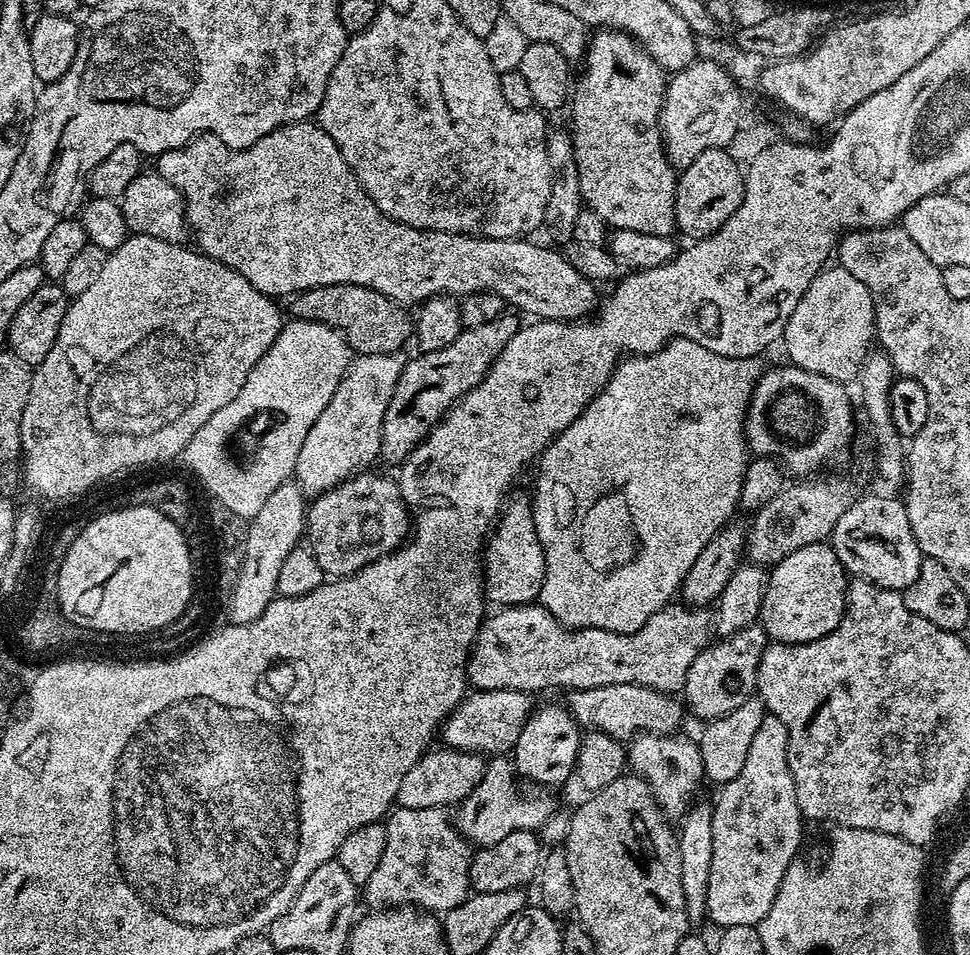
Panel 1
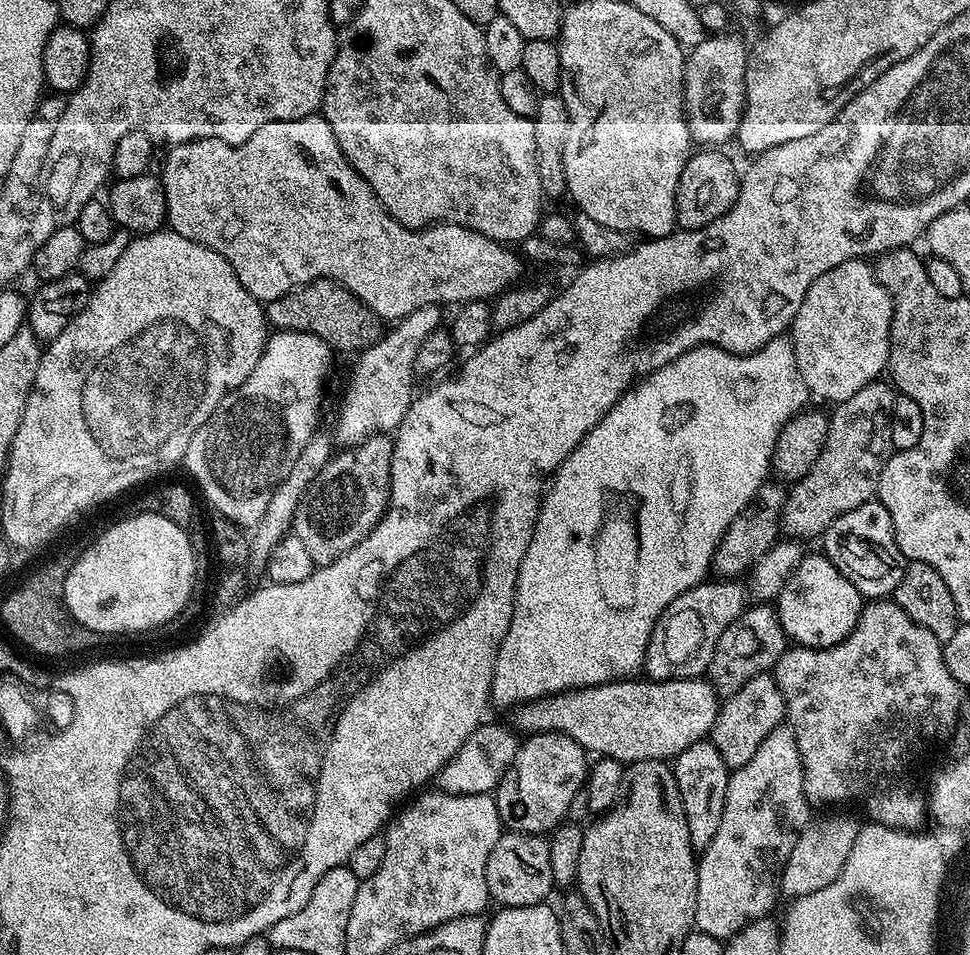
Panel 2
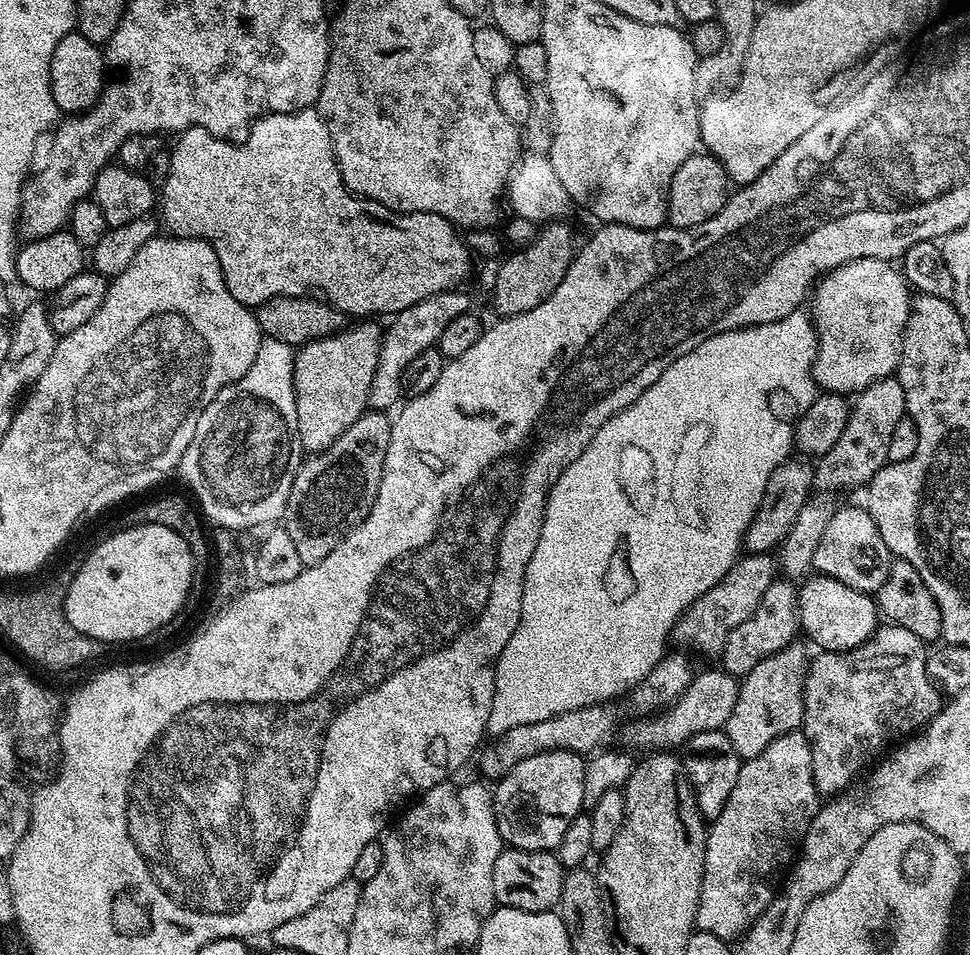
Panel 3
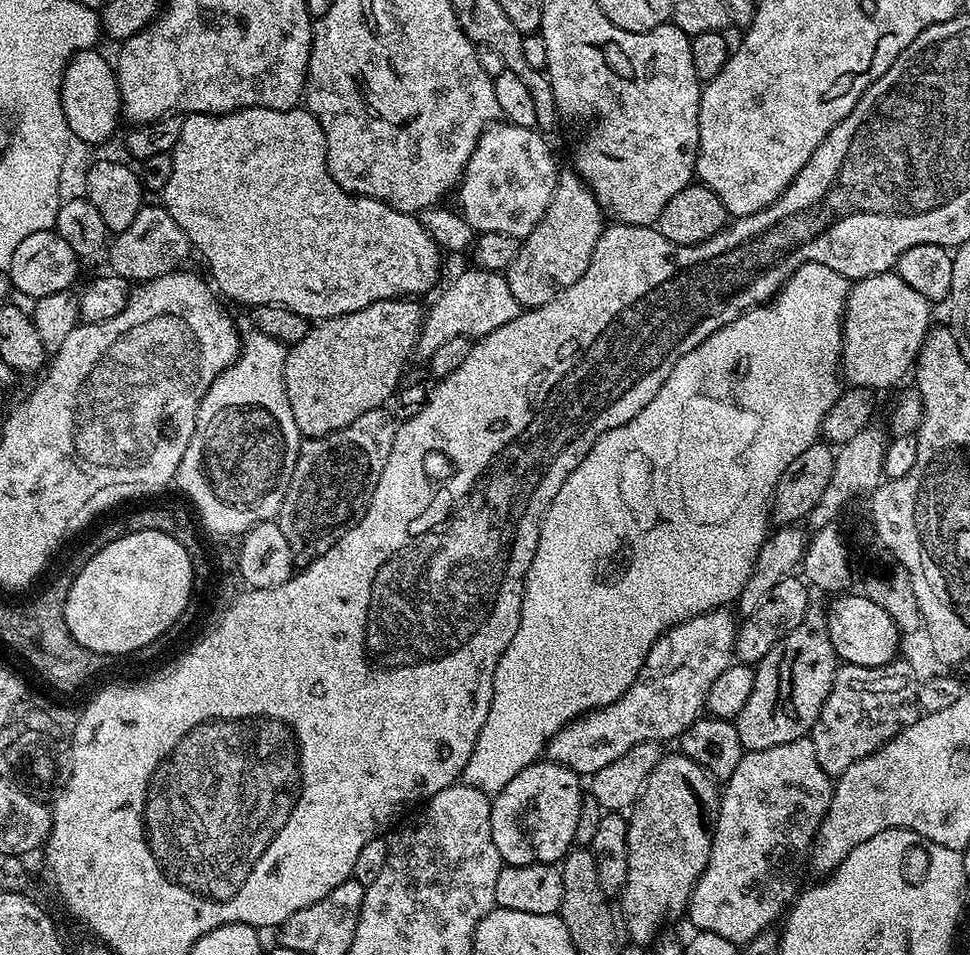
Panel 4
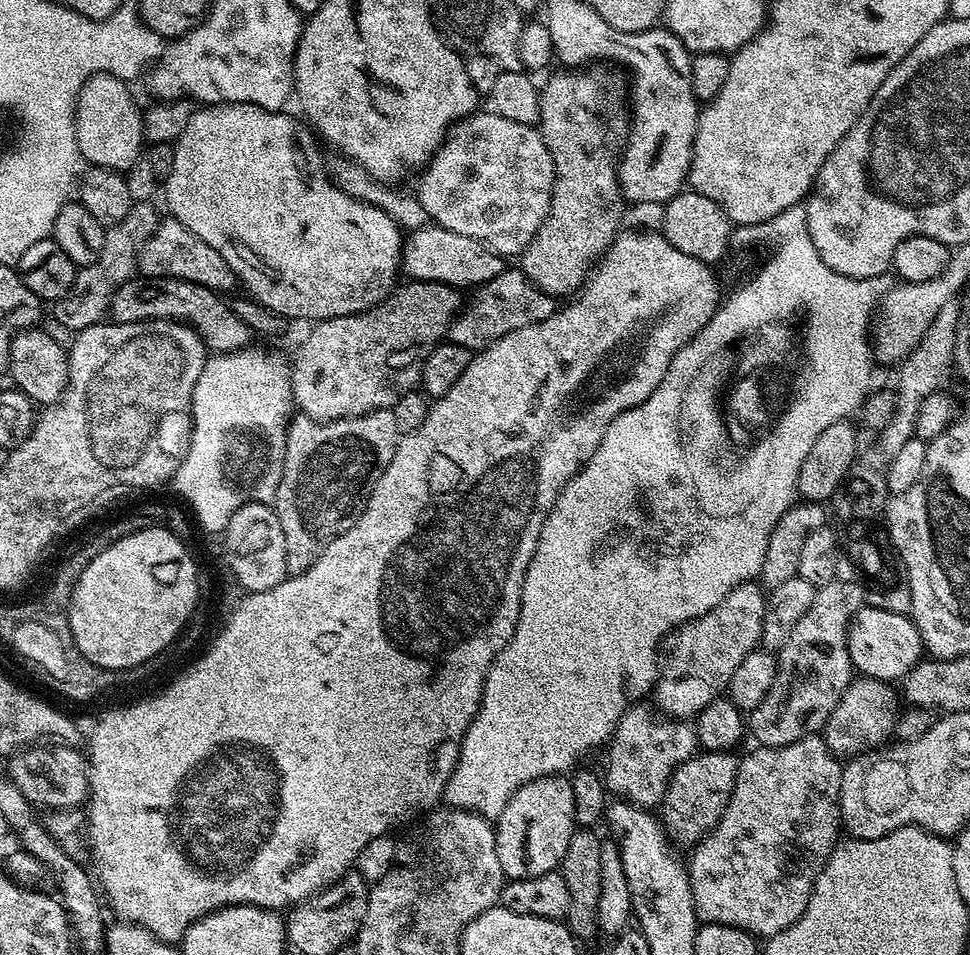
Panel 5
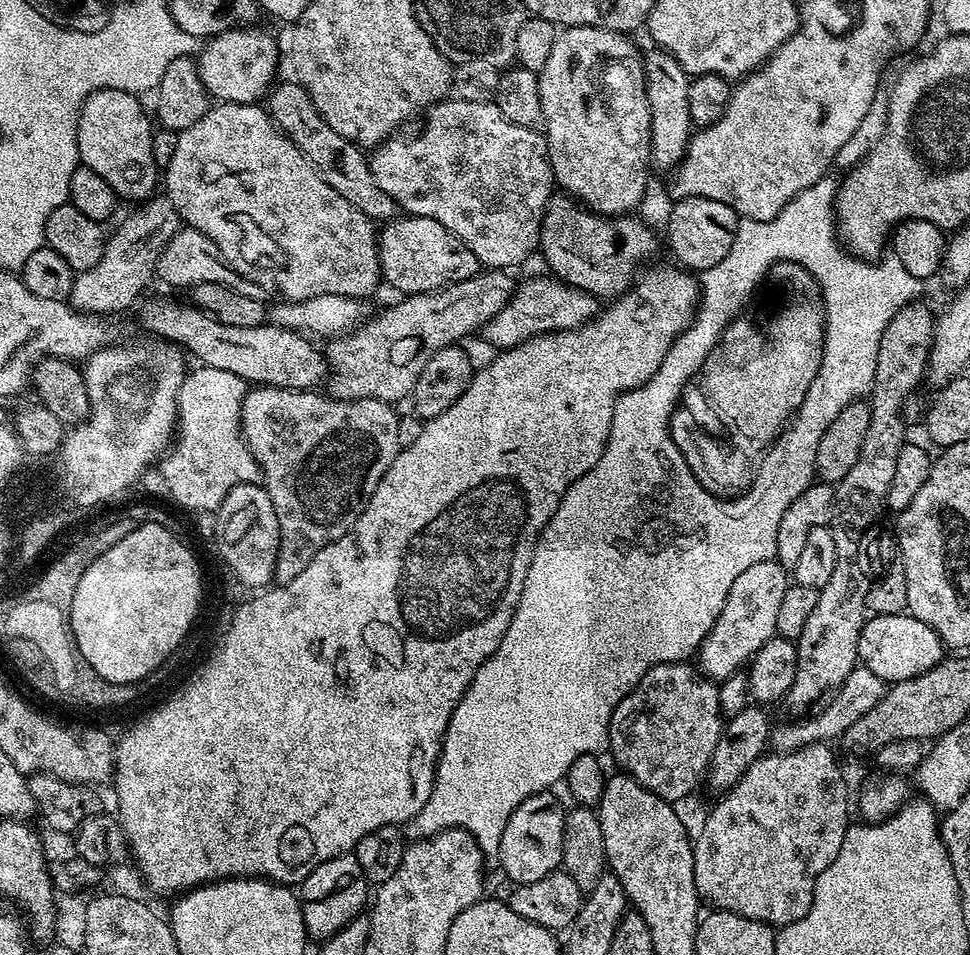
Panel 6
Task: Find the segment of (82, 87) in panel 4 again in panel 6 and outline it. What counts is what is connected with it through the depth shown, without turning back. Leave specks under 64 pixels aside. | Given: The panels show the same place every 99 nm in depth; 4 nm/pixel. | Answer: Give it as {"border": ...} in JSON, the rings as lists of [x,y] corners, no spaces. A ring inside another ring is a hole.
{"border":[[[113,88],[90,94],[78,118],[78,150],[80,164],[102,174],[121,201],[143,202],[157,191],[158,169],[152,153],[154,124],[136,100],[133,93]]]}

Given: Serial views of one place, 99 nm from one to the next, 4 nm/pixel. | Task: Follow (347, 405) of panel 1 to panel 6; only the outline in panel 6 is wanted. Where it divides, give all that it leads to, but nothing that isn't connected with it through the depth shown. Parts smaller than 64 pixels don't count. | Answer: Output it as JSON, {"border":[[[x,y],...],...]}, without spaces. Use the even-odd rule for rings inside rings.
{"border":[[[551,275],[536,276],[525,284],[515,285],[510,302],[490,318],[482,329],[482,336],[488,339],[492,350],[503,350],[518,346],[524,340],[541,336],[547,332],[561,332],[571,328],[580,328],[587,320],[592,320],[598,311],[597,297],[588,292],[578,290],[574,286],[565,284],[563,280]]]}

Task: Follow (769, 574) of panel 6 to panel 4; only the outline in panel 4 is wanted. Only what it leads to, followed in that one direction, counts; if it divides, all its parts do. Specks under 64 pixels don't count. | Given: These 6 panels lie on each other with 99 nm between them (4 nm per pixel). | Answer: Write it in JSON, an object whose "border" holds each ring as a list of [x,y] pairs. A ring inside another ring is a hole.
{"border":[[[727,607],[716,608],[713,612],[690,616],[687,620],[672,625],[664,635],[657,638],[654,646],[650,646],[642,670],[637,674],[636,681],[628,687],[626,694],[622,694],[622,698],[618,698],[610,706],[598,708],[595,712],[585,712],[583,716],[571,720],[565,728],[558,730],[558,734],[548,739],[547,759],[574,770],[581,778],[590,778],[598,770],[602,770],[602,766],[610,766],[610,762],[622,758],[622,754],[626,754],[626,750],[634,746],[672,739],[675,741],[683,736],[684,731],[695,720],[700,719],[705,711],[706,694],[710,694],[710,686],[714,686],[718,674],[722,674],[722,670],[734,663],[738,620],[728,611]]]}

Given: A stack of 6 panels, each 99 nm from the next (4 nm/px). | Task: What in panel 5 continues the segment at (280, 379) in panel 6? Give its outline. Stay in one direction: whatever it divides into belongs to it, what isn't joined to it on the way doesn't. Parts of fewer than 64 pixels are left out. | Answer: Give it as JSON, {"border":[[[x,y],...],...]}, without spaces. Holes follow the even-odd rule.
{"border":[[[133,278],[113,294],[107,315],[114,324],[129,324],[143,320],[178,320],[192,325],[192,329],[200,335],[200,340],[209,353],[239,352],[240,349],[249,347],[251,340],[248,339],[253,339],[254,333],[246,326],[246,322],[242,322],[232,313],[227,303],[223,304],[219,299],[223,300],[213,289],[178,278]]]}

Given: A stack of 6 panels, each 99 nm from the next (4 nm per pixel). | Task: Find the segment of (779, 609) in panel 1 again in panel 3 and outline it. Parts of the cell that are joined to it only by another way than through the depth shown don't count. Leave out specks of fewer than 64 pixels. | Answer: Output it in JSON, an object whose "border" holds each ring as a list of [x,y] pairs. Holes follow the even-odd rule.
{"border":[[[813,574],[799,585],[796,597],[798,598],[798,614],[803,635],[808,635],[817,644],[817,649],[825,652],[848,652],[852,648],[862,646],[878,627],[877,601],[869,593],[859,592],[846,586],[846,582],[838,582],[829,576]]]}

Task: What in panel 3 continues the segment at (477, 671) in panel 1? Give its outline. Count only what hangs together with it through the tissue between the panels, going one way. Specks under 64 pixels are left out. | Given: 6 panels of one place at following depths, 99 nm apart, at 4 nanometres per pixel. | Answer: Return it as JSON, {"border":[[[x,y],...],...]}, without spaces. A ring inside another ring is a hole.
{"border":[[[754,552],[737,559],[733,568],[722,578],[722,582],[715,584],[706,594],[702,594],[702,598],[694,601],[681,614],[679,624],[672,629],[671,639],[675,643],[677,640],[680,644],[689,644],[694,651],[701,652],[704,656],[719,657],[720,652],[724,649],[724,643],[730,634],[730,630],[734,630],[734,626],[746,622],[746,618],[750,618],[750,614],[754,614],[754,610],[758,610],[758,602],[762,602],[762,594],[766,594],[766,590],[770,590],[770,586],[773,580],[777,579],[777,576],[778,560],[775,555],[766,552]]]}

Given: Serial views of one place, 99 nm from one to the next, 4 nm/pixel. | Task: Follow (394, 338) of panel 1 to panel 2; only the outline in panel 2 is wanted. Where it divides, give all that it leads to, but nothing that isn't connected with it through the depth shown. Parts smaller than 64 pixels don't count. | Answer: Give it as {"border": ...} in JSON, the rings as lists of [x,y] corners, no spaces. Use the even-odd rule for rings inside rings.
{"border":[[[328,279],[312,280],[280,299],[269,301],[265,305],[265,316],[275,331],[312,333],[338,352],[342,350],[356,354],[364,351],[376,344],[384,332],[380,318],[355,294]]]}

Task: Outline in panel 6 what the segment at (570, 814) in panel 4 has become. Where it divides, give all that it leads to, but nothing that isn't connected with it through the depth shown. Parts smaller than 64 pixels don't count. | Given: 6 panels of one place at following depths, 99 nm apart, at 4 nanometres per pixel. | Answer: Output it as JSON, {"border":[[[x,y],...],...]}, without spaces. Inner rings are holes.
{"border":[[[547,791],[526,798],[526,802],[514,810],[510,822],[506,822],[506,830],[502,830],[498,863],[504,867],[513,885],[538,882],[538,878],[546,878],[546,874],[557,871],[563,865],[562,842],[566,812],[560,809],[559,802],[552,795],[551,791]]]}

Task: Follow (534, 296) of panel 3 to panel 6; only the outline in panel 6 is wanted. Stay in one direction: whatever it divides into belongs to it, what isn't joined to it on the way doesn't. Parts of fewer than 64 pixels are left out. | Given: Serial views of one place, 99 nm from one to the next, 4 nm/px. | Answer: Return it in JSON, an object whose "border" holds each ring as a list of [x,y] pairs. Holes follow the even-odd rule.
{"border":[[[583,24],[581,28],[565,27],[554,42],[554,50],[550,50],[550,58],[546,66],[539,72],[540,93],[542,94],[542,114],[544,115],[543,135],[548,142],[548,157],[552,163],[552,179],[560,184],[567,195],[583,202],[601,216],[623,216],[636,210],[644,200],[644,191],[648,188],[648,172],[652,158],[652,115],[648,105],[648,83],[644,81],[644,62],[642,52],[636,49],[631,35],[622,32],[611,32],[605,28],[591,28]]]}

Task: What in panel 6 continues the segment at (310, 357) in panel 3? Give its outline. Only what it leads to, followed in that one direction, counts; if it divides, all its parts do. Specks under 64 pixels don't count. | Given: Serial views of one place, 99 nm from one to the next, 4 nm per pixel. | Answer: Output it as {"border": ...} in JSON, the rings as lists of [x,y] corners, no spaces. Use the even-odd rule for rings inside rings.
{"border":[[[480,270],[475,276],[466,278],[465,281],[460,281],[457,284],[446,285],[436,292],[414,293],[405,295],[400,298],[397,304],[392,304],[389,308],[384,308],[380,313],[369,315],[364,323],[358,328],[352,329],[351,332],[344,333],[343,336],[337,336],[327,341],[326,359],[328,361],[328,370],[330,375],[326,380],[326,392],[333,400],[381,400],[390,405],[395,405],[396,400],[407,401],[412,395],[414,386],[418,382],[418,374],[422,374],[422,366],[426,366],[426,362],[430,362],[430,358],[438,350],[442,350],[446,346],[463,341],[463,336],[468,336],[471,332],[479,333],[486,322],[490,322],[490,318],[494,318],[494,314],[498,314],[498,310],[502,310],[502,306],[506,306],[506,302],[510,302],[514,291],[514,280],[511,280],[509,273],[504,270]]]}

